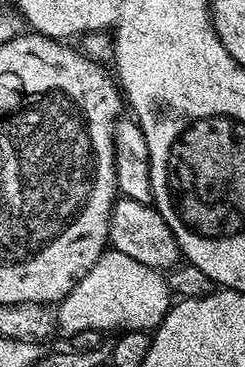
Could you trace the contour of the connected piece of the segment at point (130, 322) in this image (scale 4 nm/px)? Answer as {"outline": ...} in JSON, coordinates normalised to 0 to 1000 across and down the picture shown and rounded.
{"outline":[[[433,681],[339,747],[331,766],[224,839],[224,894],[265,921],[331,899],[388,899],[416,910],[482,899],[620,907],[665,877],[698,837],[690,766],[645,733],[584,725],[498,687]]]}

